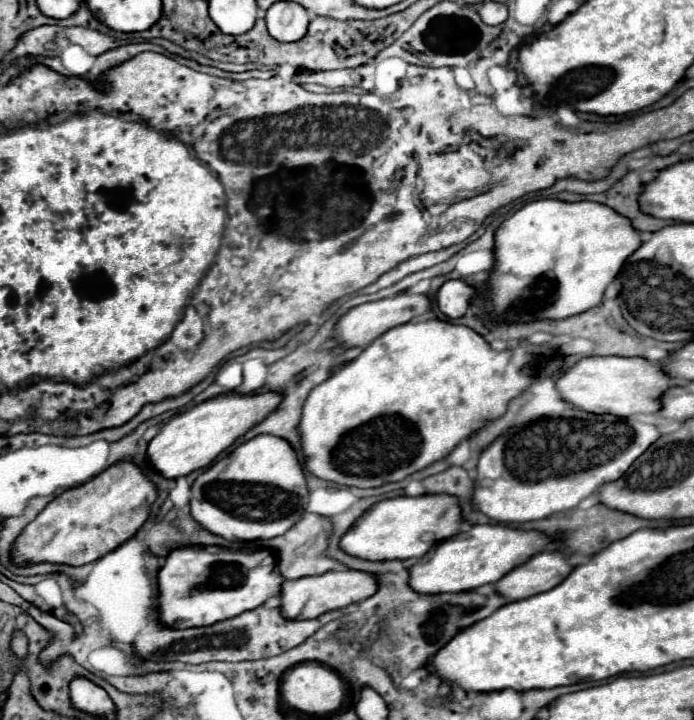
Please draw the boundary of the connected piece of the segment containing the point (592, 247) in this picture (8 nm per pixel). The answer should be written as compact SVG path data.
M536 200L508 216L494 232L494 270L486 278L490 288L484 308L492 312L494 322L518 324L532 320L564 320L582 314L600 304L606 286L620 272L626 256L642 244L640 234L630 226L630 220L616 214L612 208L596 202L560 202Z

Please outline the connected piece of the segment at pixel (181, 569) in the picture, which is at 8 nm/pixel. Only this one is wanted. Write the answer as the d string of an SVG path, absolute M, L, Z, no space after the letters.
M182 546L172 550L158 570L158 618L166 628L212 626L258 608L270 596L278 596L278 584L282 580L274 572L274 556L266 550L246 552L222 546Z

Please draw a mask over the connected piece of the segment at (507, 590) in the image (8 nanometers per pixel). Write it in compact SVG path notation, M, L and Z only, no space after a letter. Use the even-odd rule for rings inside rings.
M540 552L504 574L494 584L494 590L506 602L524 600L558 586L570 574L570 570L572 566L568 564L566 556L562 556L562 552Z

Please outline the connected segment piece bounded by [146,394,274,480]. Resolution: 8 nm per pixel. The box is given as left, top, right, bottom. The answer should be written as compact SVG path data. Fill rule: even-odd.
M224 394L210 398L188 412L172 418L164 424L158 434L148 442L146 456L156 472L164 478L176 480L180 476L188 476L198 468L206 468L220 452L224 452L254 420L262 420L266 412L274 408L274 396L248 396L248 394Z

